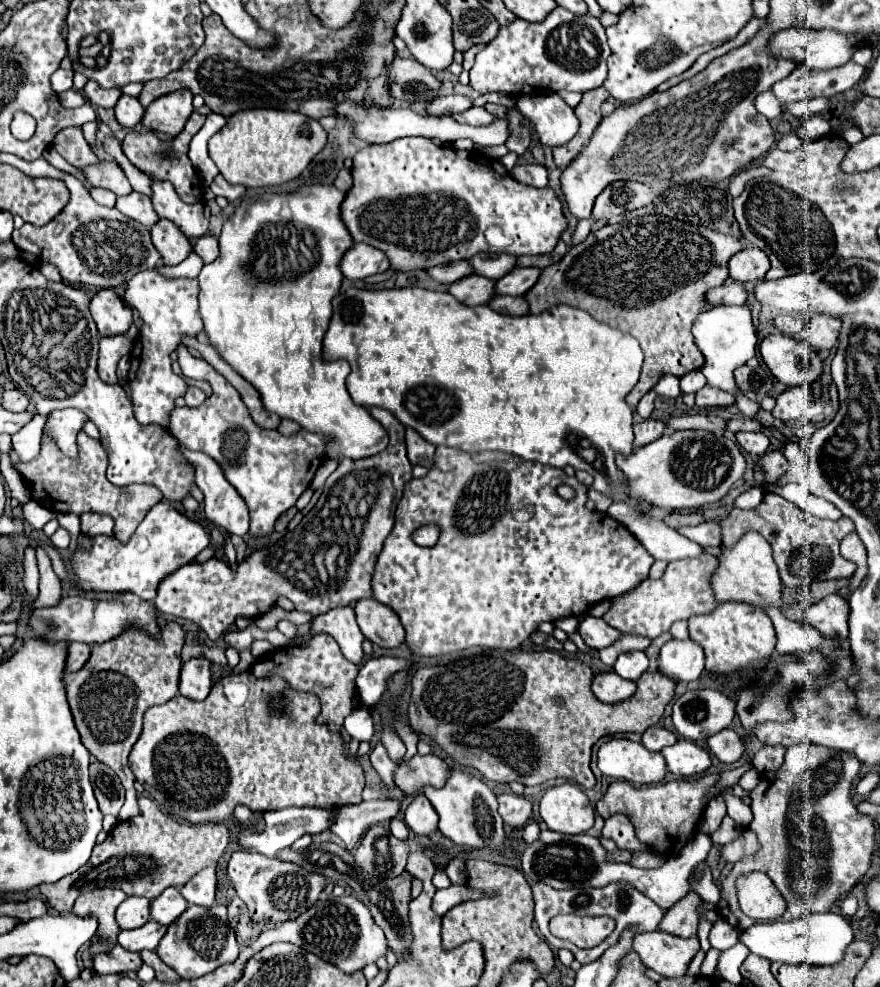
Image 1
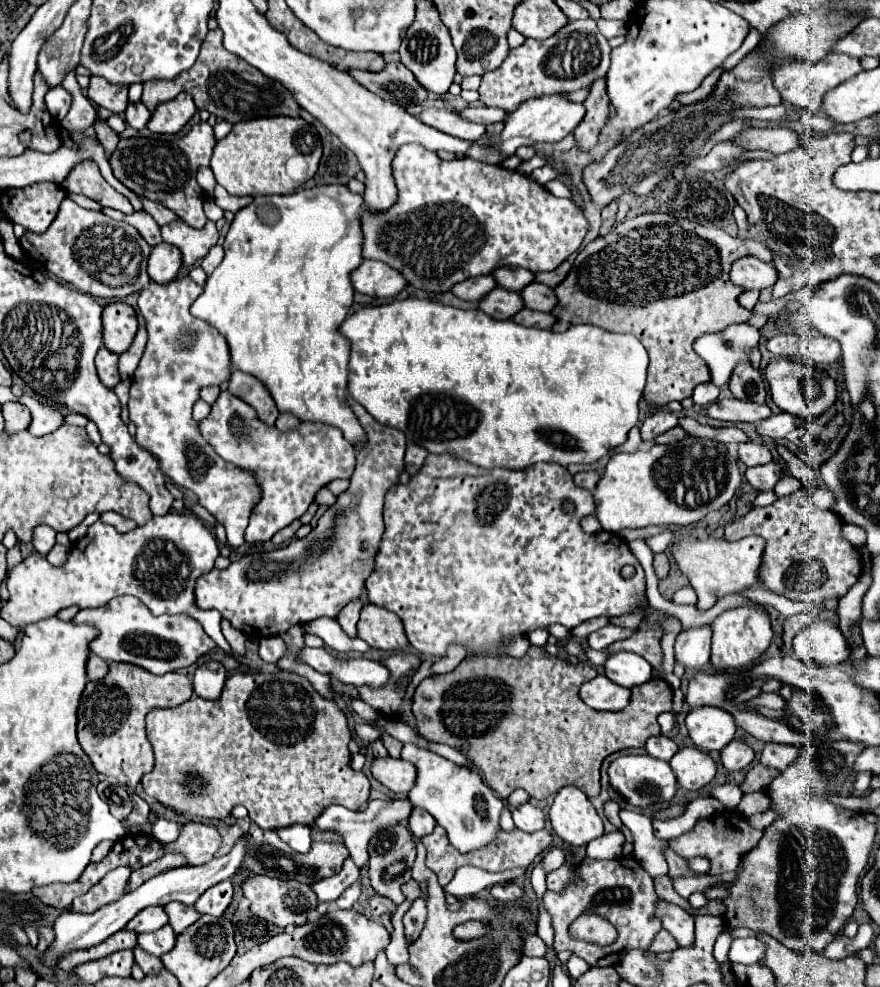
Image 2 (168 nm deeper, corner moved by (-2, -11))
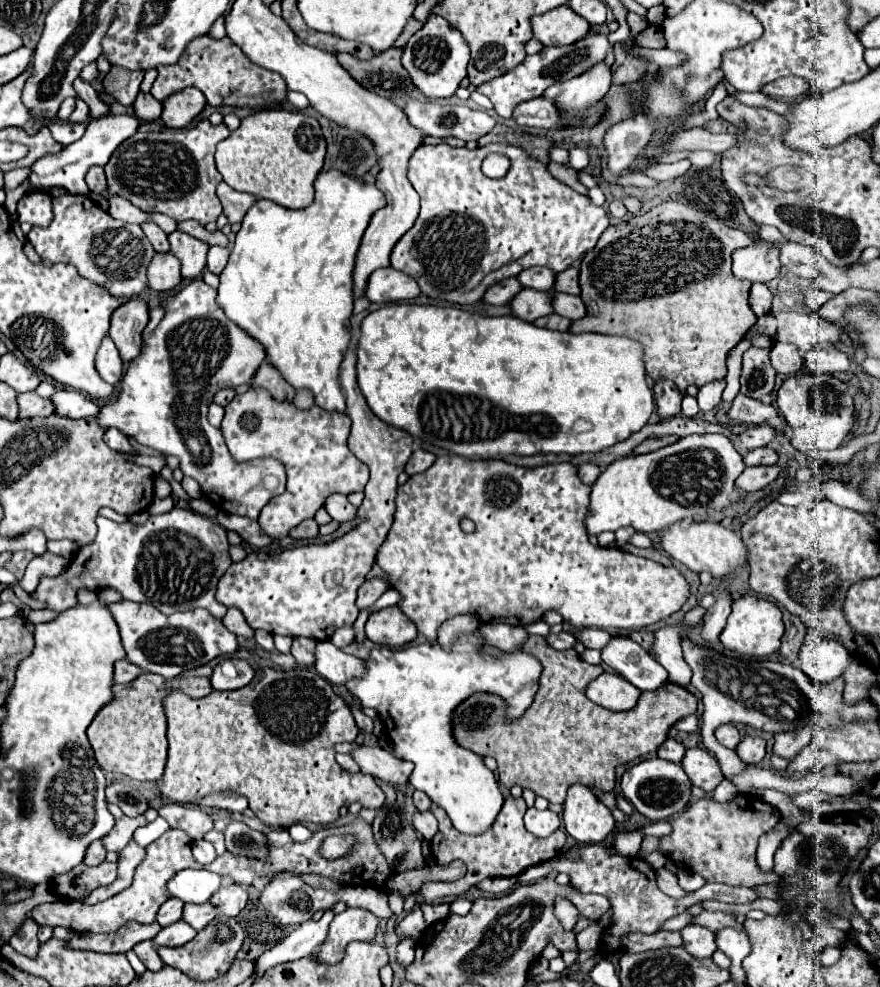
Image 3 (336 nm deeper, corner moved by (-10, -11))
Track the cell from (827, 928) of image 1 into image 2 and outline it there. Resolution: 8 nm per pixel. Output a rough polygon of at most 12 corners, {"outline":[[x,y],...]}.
{"outline":[[759,937],[733,939],[729,959],[757,965],[767,945]]}

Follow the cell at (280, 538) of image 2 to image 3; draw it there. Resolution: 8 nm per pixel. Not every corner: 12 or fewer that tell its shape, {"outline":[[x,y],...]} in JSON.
{"outline":[[307,519],[289,531],[293,539],[319,537],[319,525]]}

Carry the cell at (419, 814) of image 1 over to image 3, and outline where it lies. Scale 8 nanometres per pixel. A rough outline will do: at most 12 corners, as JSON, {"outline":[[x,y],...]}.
{"outline":[[431,811],[415,813],[415,831],[431,841],[437,833],[437,819]]}

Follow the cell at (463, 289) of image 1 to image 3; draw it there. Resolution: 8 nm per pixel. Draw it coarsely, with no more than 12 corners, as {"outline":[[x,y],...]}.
{"outline":[[523,289],[511,301],[513,315],[535,321],[553,313],[551,293]]}

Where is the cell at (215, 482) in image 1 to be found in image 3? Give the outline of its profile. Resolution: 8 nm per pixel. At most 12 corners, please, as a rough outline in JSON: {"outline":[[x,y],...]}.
{"outline":[[203,279],[167,309],[97,419],[177,455],[219,509],[257,519],[283,463],[241,463],[207,421],[265,347]]}

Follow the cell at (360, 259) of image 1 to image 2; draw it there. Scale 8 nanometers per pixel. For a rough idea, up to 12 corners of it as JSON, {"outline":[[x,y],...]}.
{"outline":[[363,259],[351,273],[359,293],[393,297],[407,281],[387,263]]}

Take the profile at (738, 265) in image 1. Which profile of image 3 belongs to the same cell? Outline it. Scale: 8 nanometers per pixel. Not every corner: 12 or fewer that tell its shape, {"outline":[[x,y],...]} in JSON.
{"outline":[[755,243],[733,253],[733,275],[767,283],[779,275],[779,249]]}

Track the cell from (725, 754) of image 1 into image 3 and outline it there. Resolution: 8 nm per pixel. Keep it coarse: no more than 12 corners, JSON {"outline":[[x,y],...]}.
{"outline":[[745,737],[737,745],[743,763],[765,757],[765,739]]}

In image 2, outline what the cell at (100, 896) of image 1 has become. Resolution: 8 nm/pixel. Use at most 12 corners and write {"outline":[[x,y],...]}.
{"outline":[[129,867],[109,871],[73,911],[91,913],[127,893]]}

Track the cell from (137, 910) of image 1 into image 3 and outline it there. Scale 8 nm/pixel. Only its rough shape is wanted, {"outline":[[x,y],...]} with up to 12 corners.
{"outline":[[181,899],[165,901],[157,913],[161,927],[183,917]]}

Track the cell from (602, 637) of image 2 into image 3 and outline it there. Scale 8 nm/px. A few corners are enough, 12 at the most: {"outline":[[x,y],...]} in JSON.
{"outline":[[575,629],[573,637],[589,649],[603,649],[611,635],[603,629]]}

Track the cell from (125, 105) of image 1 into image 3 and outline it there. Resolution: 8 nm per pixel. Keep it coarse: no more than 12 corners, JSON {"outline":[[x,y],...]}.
{"outline":[[151,93],[137,95],[133,109],[141,121],[161,115],[161,103]]}

